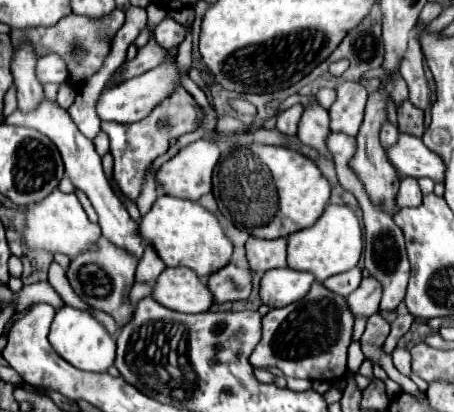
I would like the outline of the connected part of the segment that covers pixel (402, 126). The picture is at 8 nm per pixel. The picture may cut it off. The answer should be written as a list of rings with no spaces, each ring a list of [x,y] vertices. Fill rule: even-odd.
[[[404,101],[398,107],[398,129],[402,133],[422,137],[424,131],[426,131],[426,127],[424,127],[424,111],[412,107],[410,101]]]

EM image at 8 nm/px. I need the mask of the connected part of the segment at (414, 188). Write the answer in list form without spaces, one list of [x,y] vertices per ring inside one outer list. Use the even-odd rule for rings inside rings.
[[[404,177],[400,183],[400,191],[396,193],[396,207],[404,209],[404,207],[418,207],[422,203],[422,193],[420,187],[416,183],[416,179]]]

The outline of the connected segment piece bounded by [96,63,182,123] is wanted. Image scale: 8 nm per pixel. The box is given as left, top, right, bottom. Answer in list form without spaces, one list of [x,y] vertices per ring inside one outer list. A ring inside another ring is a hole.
[[[166,63],[156,69],[150,69],[140,77],[126,79],[112,89],[104,89],[98,99],[96,113],[102,121],[116,121],[116,123],[140,121],[140,119],[148,117],[150,111],[154,107],[158,107],[164,99],[168,99],[172,95],[172,91],[176,91],[176,87],[180,85],[180,79],[182,79],[182,73],[178,69],[178,63]]]

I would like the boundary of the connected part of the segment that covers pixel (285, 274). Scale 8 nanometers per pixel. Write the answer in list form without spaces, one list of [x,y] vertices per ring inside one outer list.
[[[272,269],[262,275],[260,281],[260,299],[268,307],[286,307],[298,299],[302,299],[310,285],[314,283],[314,275],[294,271],[294,269]]]

